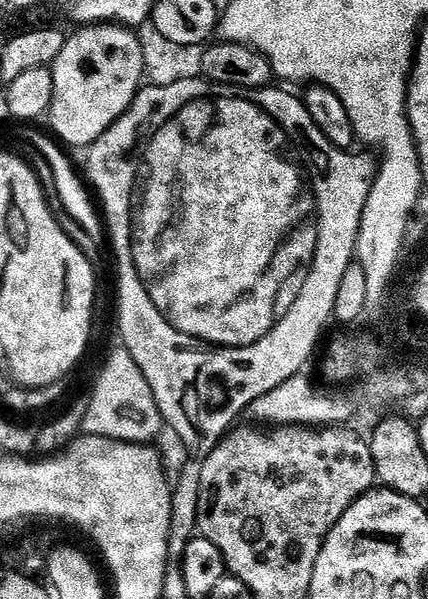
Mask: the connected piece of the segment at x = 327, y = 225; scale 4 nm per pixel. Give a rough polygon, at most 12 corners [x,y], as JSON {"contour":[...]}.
{"contour":[[257,90],[319,217],[293,308],[247,346],[187,340],[117,263],[122,349],[191,456],[304,369],[379,174],[304,103]]}

